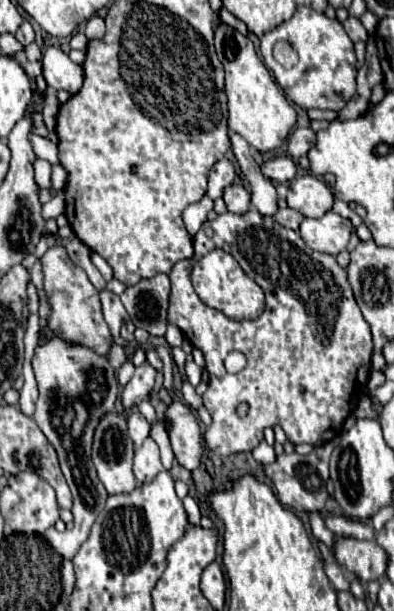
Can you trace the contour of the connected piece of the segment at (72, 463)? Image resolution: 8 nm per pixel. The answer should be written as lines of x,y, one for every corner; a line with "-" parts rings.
53,338
47,344
37,346
33,356
33,370
39,386
39,400
33,418
47,436
47,440
51,442
51,446
57,450
63,476
73,494
73,516
75,516
73,530
57,532
55,528
49,528
43,533
43,537
49,540
55,552
59,552
63,558
73,560
81,544
87,540
91,526
97,514
103,510
103,504
109,496
101,480
97,478
95,466
91,462
91,444
95,424
99,424
99,420
115,406
119,382
107,358
95,354
85,346
67,344
59,338

